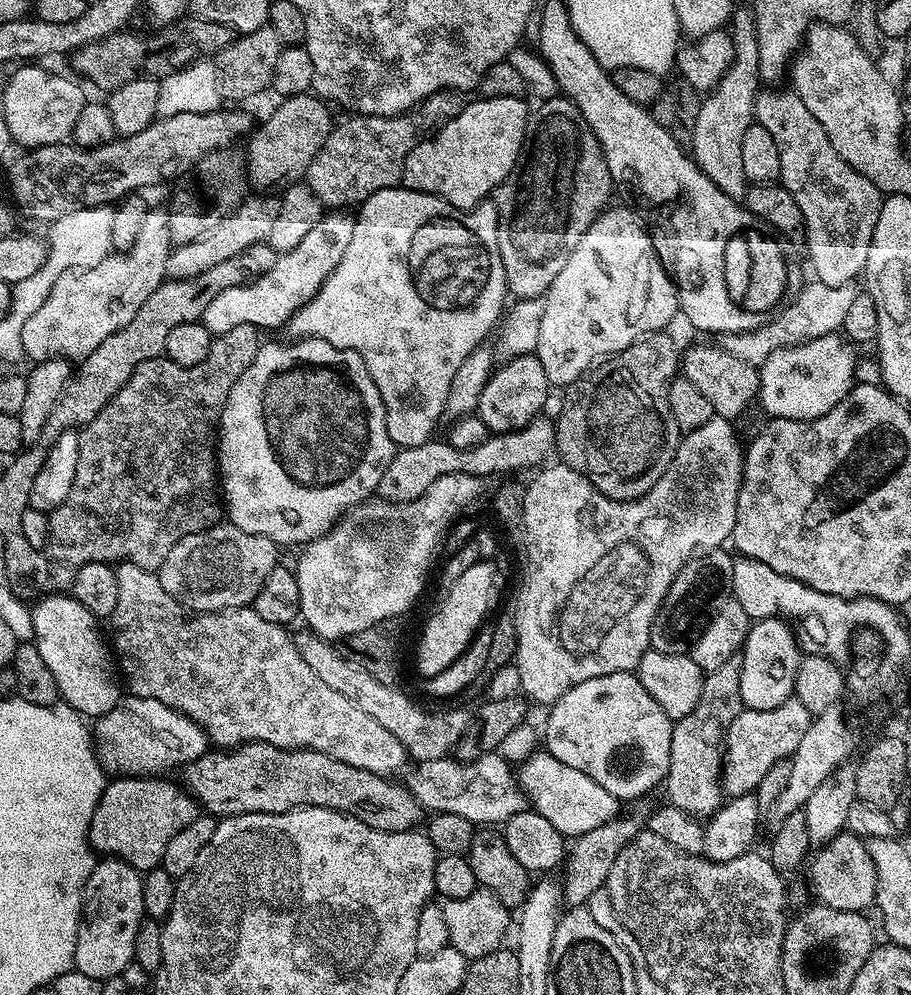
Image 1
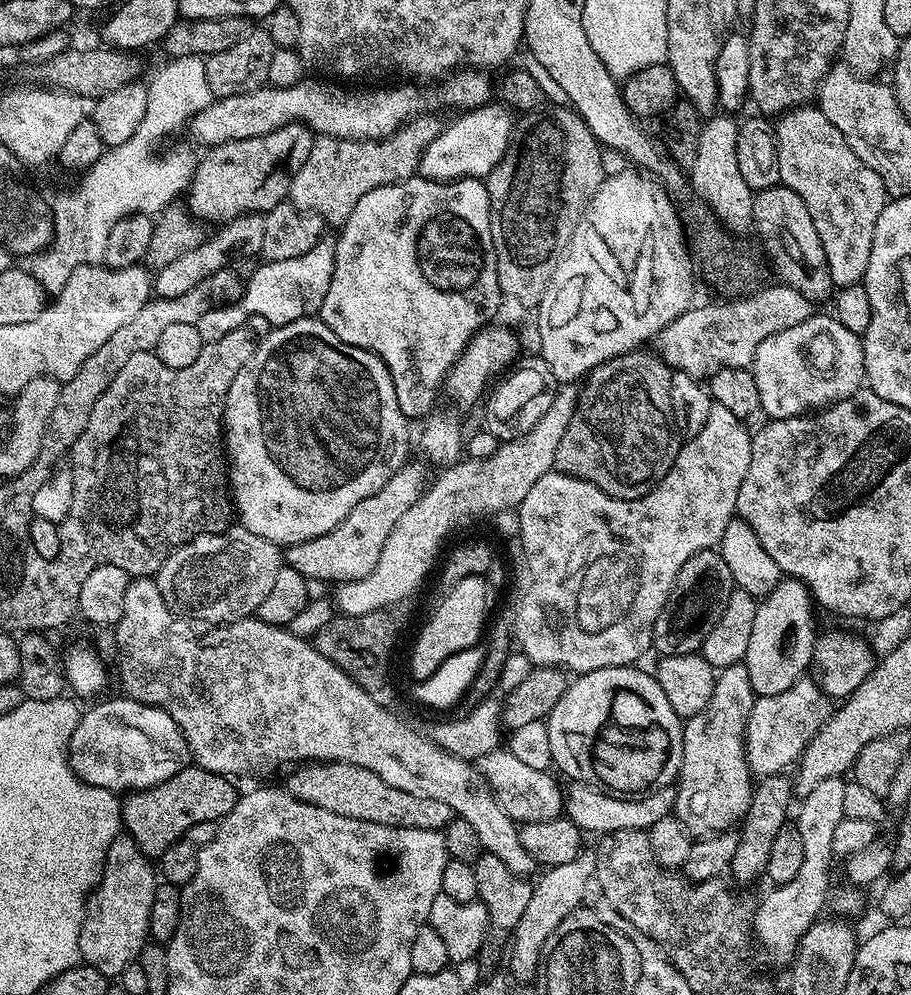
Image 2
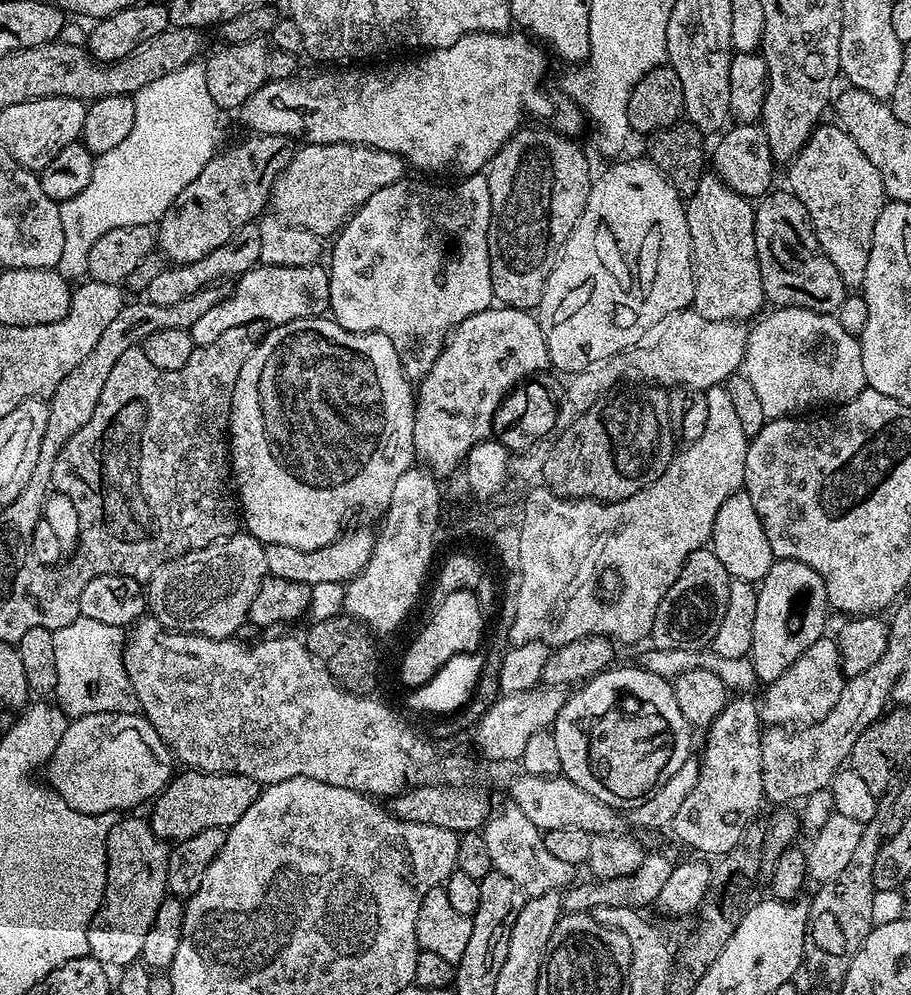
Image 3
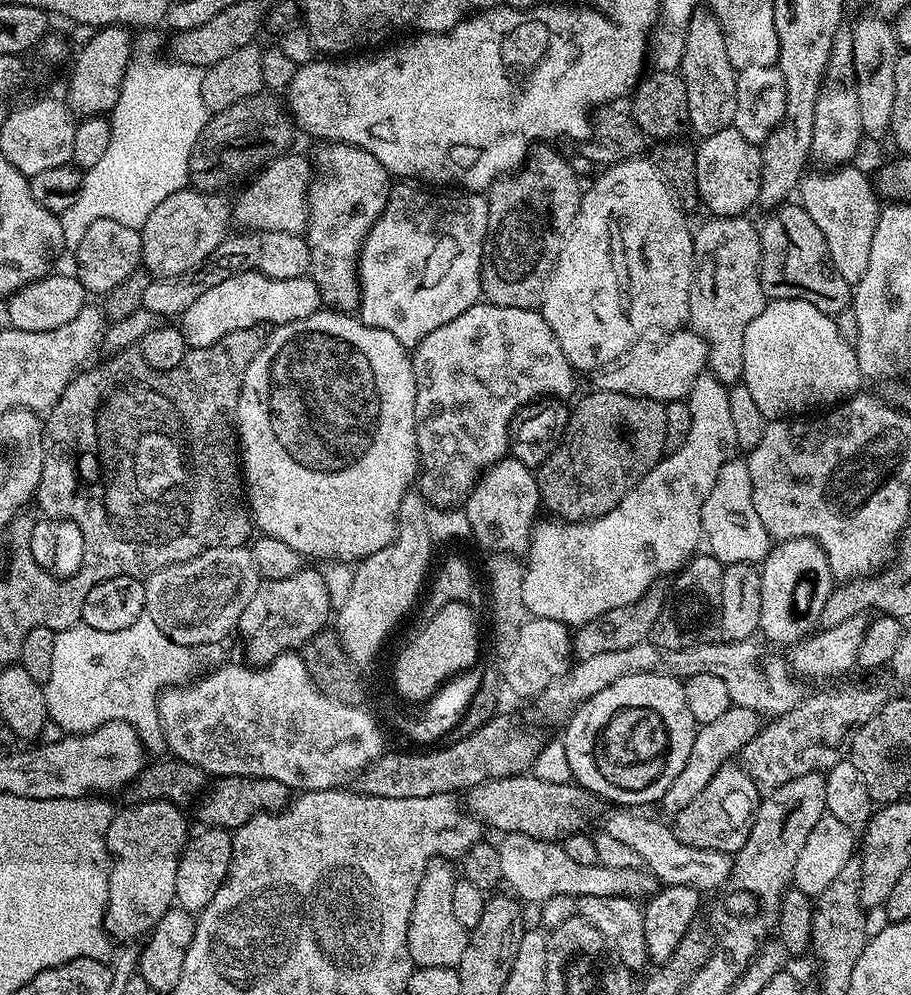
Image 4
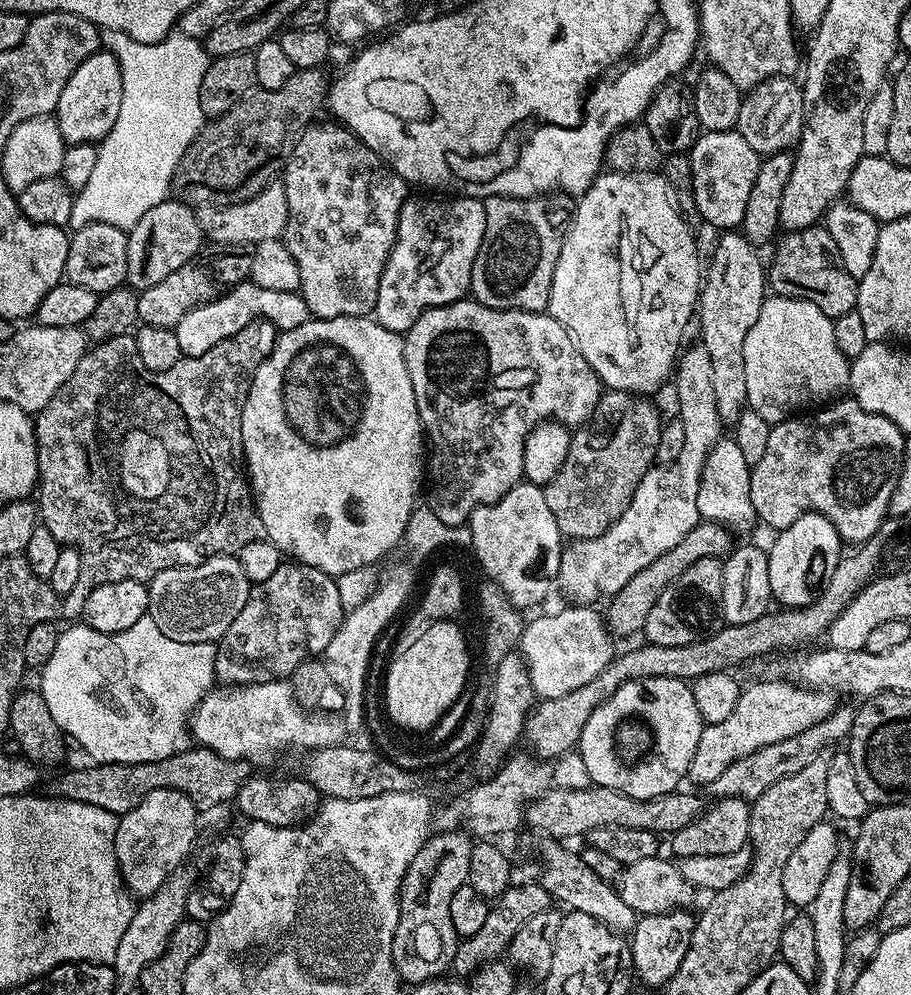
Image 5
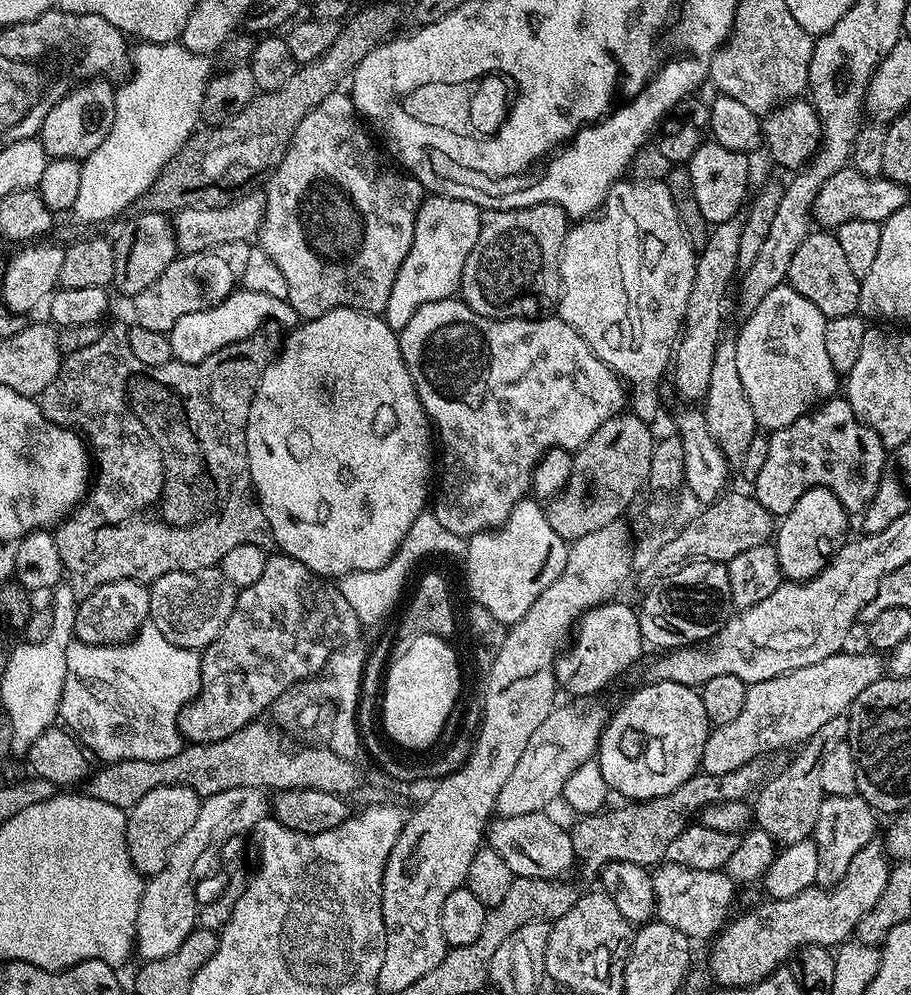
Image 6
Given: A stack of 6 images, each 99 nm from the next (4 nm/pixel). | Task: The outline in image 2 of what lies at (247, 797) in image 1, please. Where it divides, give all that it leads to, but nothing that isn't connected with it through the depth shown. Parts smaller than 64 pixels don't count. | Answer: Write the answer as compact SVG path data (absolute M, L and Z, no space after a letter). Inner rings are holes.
M305 762L293 767L289 772L292 773L288 776L286 791L294 799L325 808L334 814L342 814L346 818L378 822L378 826L435 832L447 828L454 818L452 808L446 806L446 802L438 802L438 798L421 798L418 794L406 794L406 790L398 790L382 782L378 774L362 766L342 762Z

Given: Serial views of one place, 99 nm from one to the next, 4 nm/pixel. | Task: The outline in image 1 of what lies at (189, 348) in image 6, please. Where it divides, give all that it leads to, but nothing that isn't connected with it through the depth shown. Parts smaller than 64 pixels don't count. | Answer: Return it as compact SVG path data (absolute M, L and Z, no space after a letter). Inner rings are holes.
M336 210L325 214L318 226L314 226L314 230L310 230L310 234L306 234L306 238L302 238L302 242L298 242L294 250L281 254L277 264L271 270L266 270L266 274L262 274L251 284L222 290L222 294L218 294L218 298L214 298L214 302L210 302L210 306L206 306L204 311L202 323L206 330L217 337L226 334L226 330L234 330L234 326L247 324L261 330L283 329L288 319L306 302L310 302L314 294L318 294L322 282L326 282L334 266L342 262L342 254L346 254L350 238L354 238L355 225L355 215L347 211Z

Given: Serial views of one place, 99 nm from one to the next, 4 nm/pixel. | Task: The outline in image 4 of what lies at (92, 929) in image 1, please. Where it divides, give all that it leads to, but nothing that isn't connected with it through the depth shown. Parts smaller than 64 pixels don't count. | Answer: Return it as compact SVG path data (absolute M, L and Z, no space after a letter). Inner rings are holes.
M141 800L133 803L132 808L120 808L114 819L110 822L110 830L106 830L106 846L108 847L108 855L111 857L108 866L108 909L104 912L104 931L108 933L113 941L119 942L136 942L145 937L152 931L157 922L162 918L162 914L166 914L168 909L173 907L176 899L176 891L174 890L174 878L178 874L178 862L180 855L184 852L184 845L190 839L190 831L188 832L188 824L184 821L181 805L172 804L168 800Z

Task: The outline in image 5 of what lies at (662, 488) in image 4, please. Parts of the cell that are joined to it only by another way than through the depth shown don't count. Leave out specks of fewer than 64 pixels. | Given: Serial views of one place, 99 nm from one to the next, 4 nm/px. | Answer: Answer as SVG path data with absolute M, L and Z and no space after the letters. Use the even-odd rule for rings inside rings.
M702 346L696 348L685 347L681 351L674 369L674 384L676 380L676 404L680 407L678 419L682 426L686 426L686 443L682 446L682 454L674 458L669 464L656 464L645 474L642 482L638 482L638 490L630 498L630 506L619 516L611 526L600 536L589 540L571 541L560 554L560 575L558 588L564 591L565 601L576 606L592 606L605 598L611 598L638 574L638 570L646 570L654 558L662 558L666 550L674 550L690 530L694 530L696 524L701 523L698 514L698 486L702 478L702 470L710 450L716 447L722 438L722 421L718 414L718 406L714 403L714 385L712 385L712 373L710 353Z

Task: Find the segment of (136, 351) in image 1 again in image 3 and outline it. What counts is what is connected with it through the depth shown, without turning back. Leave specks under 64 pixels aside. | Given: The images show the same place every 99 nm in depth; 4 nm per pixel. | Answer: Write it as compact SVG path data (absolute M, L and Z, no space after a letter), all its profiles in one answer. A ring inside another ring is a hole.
M223 287L203 288L198 290L198 294L190 294L190 298L182 298L182 302L176 303L175 306L158 306L147 302L125 303L118 318L114 318L114 322L110 322L110 326L102 330L102 338L98 338L94 350L90 350L90 354L86 354L86 358L82 358L82 362L78 362L78 366L74 366L74 370L70 370L70 374L66 374L66 378L62 378L62 382L58 382L58 386L52 391L47 401L48 425L46 434L42 438L38 466L46 469L49 474L52 473L55 459L58 458L59 451L66 445L67 440L84 423L90 421L90 416L94 413L95 406L98 405L99 395L102 394L102 388L106 384L110 370L114 368L114 364L126 350L136 345L143 345L144 340L150 338L150 334L154 334L154 330L170 330L171 328L190 330L194 322L198 322L198 318L206 314L206 310L210 310L211 307L224 300L226 292L225 289L220 288Z

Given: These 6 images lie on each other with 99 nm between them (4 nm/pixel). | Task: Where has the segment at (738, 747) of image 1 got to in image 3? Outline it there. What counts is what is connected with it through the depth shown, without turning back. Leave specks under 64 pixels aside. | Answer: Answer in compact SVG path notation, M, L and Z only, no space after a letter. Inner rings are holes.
M821 638L800 655L798 662L788 667L782 678L763 689L764 701L761 699L758 704L761 721L768 726L816 724L834 708L834 702L838 702L845 679L840 665L840 647L835 639Z

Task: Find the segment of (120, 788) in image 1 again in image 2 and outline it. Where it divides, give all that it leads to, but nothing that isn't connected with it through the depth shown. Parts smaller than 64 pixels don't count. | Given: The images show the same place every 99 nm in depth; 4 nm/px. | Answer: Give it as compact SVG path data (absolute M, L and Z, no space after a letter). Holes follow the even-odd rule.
M189 766L174 778L162 782L147 792L130 792L120 805L122 828L150 858L159 858L175 840L184 837L190 826L198 822L221 821L234 810L238 791L231 779L219 776L199 766Z

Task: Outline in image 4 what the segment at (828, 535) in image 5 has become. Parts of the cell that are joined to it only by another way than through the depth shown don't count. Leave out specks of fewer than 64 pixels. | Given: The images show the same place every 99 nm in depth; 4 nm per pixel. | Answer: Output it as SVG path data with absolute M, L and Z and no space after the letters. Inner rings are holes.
M803 536L779 541L769 551L760 568L762 578L762 618L759 635L769 645L795 645L819 623L822 606L830 598L834 581L828 556L816 540Z

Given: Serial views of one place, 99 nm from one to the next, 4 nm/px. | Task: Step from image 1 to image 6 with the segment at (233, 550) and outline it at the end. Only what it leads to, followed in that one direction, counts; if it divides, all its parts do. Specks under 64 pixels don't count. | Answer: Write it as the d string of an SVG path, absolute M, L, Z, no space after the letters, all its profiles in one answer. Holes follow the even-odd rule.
M219 567L162 574L148 588L148 618L151 624L162 630L166 642L183 648L203 650L210 642L214 642L214 638L218 638L222 626L226 626L226 618L230 618L236 605L237 591Z

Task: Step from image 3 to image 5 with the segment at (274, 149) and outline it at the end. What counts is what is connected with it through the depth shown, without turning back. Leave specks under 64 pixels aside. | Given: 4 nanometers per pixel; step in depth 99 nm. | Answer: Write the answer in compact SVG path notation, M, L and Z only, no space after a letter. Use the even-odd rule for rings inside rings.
M169 198L150 206L134 227L127 229L126 281L127 287L143 290L162 282L169 274L174 274L178 266L186 266L201 255L200 247L206 244L202 226L196 217L196 209L182 201Z

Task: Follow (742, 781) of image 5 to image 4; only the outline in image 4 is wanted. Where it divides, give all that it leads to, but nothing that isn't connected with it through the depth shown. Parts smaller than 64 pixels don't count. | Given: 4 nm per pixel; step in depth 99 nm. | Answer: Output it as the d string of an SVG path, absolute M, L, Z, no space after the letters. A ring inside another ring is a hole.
M848 684L845 688L832 688L829 692L816 692L805 695L800 703L788 712L769 719L761 727L757 736L750 738L741 750L739 759L742 766L750 774L754 786L761 794L773 792L778 786L790 782L794 778L802 778L802 774L811 772L827 773L838 762L842 762L852 751L852 739L857 730L890 699L890 692L879 688L876 684Z

